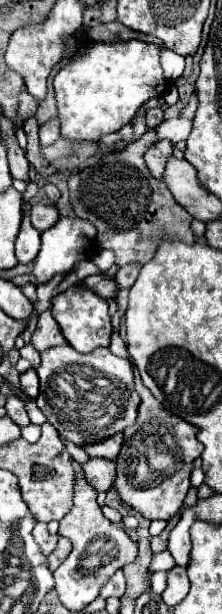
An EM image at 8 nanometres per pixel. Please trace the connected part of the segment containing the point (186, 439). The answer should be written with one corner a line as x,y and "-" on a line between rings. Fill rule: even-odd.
112,333
109,345
114,355
120,355
132,363
134,369
134,387
136,393
142,397
142,403
138,407
138,417
134,425
126,427
124,431
124,443
116,459
116,489
120,497
130,503
142,517
146,519
164,519
168,521
174,517
182,501
186,497
186,491
190,489
190,471
194,459
202,455
202,443
196,439
198,427
192,423
186,423
184,419
176,417
168,409
164,409
162,403
154,399
154,395
142,385
138,367
134,365
132,357
128,355
126,343
122,341
118,333

